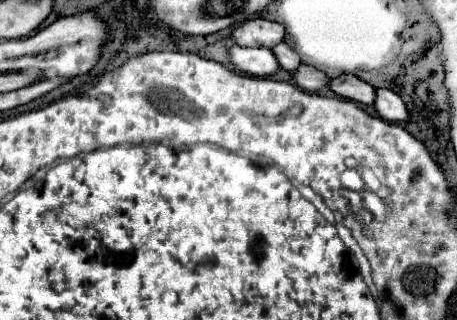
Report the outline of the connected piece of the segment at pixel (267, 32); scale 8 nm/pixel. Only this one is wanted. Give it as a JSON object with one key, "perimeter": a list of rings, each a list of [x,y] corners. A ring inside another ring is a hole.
{"perimeter":[[[262,17],[248,19],[232,31],[232,39],[240,47],[272,47],[284,39],[284,25]]]}

